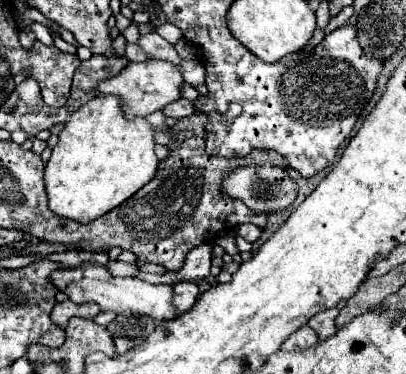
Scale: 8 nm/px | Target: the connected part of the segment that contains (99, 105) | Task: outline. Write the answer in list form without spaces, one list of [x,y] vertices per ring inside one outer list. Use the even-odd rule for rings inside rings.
[[[97,96],[75,110],[69,122],[59,134],[59,142],[53,148],[53,154],[45,166],[45,188],[49,198],[49,210],[57,216],[71,218],[83,224],[89,224],[95,218],[101,218],[115,206],[131,198],[139,188],[143,188],[157,172],[157,156],[153,152],[153,126],[145,118],[127,120],[121,110],[121,102],[115,96]]]

